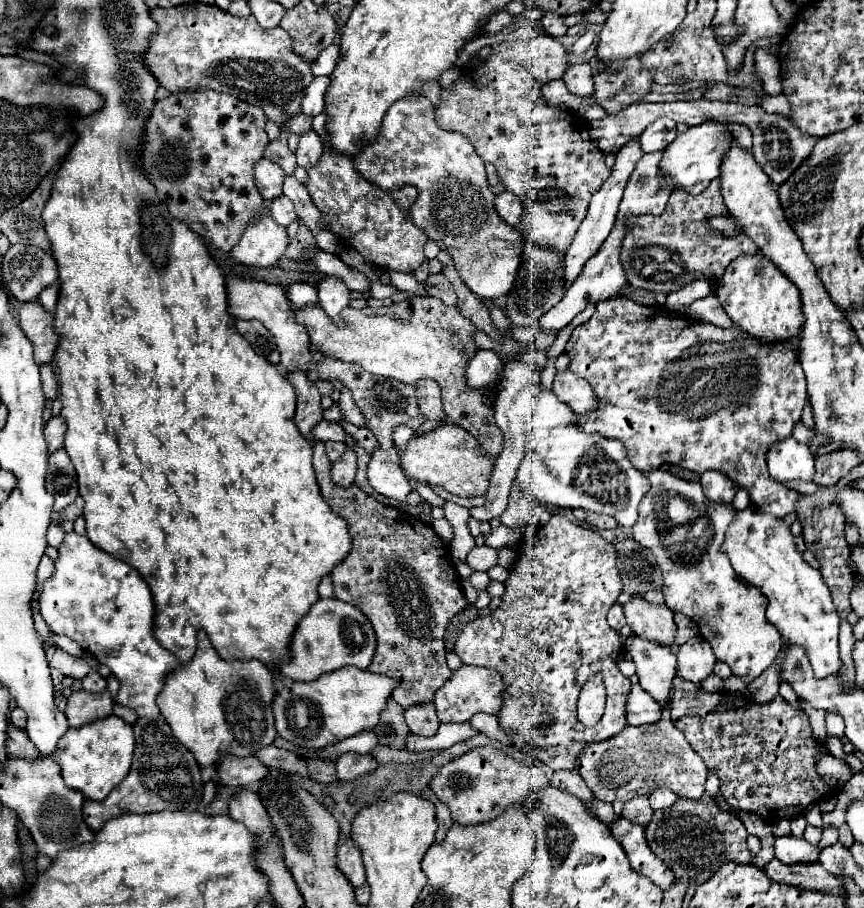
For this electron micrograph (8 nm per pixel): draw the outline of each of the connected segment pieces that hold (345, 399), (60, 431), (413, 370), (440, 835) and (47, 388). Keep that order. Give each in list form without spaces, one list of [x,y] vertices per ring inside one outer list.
[[[342,385],[340,389],[340,399],[338,399],[338,407],[342,411],[342,419],[348,421],[348,423],[354,423],[358,427],[362,427],[366,421],[364,421],[364,415],[360,413],[360,409],[356,407],[354,399],[352,399],[352,393],[346,389],[346,385]]]
[[[52,417],[46,427],[44,427],[44,435],[46,435],[46,443],[48,443],[48,453],[54,453],[62,447],[64,443],[64,433],[66,433],[66,423],[62,417]]]
[[[428,295],[410,297],[378,309],[344,309],[344,327],[334,325],[318,305],[296,309],[296,319],[308,329],[312,345],[326,357],[358,363],[370,373],[398,379],[402,383],[434,379],[442,389],[442,401],[448,419],[470,431],[488,455],[498,455],[502,451],[504,437],[494,421],[496,389],[490,385],[472,389],[466,381],[466,367],[478,351],[474,345],[474,335],[478,329],[474,329],[474,325],[470,325],[470,321],[458,313],[458,307],[442,305],[442,301]]]
[[[430,789],[422,791],[422,797],[428,797],[434,805],[436,805],[436,821],[438,821],[438,831],[436,831],[436,841],[442,843],[448,829],[452,827],[452,819],[450,819],[450,809],[446,809],[446,805],[442,801],[438,801],[438,797],[434,793],[430,793]]]
[[[48,363],[40,365],[40,373],[42,373],[42,389],[44,395],[56,395],[58,393],[58,385],[56,385],[56,377],[52,373],[52,367]]]

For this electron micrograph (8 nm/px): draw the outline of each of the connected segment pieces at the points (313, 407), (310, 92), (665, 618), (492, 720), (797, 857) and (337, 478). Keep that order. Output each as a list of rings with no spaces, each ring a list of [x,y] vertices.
[[[292,371],[286,377],[292,383],[296,397],[298,397],[294,423],[300,429],[302,437],[306,437],[308,441],[314,441],[312,429],[314,429],[314,425],[318,425],[318,421],[322,421],[322,407],[320,407],[322,395],[318,393],[316,385],[308,379],[308,375],[304,371]]]
[[[316,77],[306,89],[302,99],[302,111],[306,115],[320,115],[324,111],[324,93],[328,89],[328,77]]]
[[[634,595],[634,601],[624,605],[626,621],[632,627],[632,631],[648,641],[666,645],[678,651],[678,643],[674,641],[676,637],[676,623],[674,623],[674,613],[666,609],[666,605],[652,605],[644,601],[640,595]]]
[[[476,713],[476,715],[470,719],[470,725],[472,725],[476,731],[480,731],[480,733],[484,733],[484,735],[496,739],[496,741],[500,741],[500,743],[504,743],[504,745],[510,745],[510,739],[508,739],[508,735],[502,731],[502,727],[498,725],[496,717],[490,717],[488,713]]]
[[[794,835],[774,837],[774,851],[782,863],[814,863],[818,861],[820,849]]]
[[[352,449],[344,453],[344,457],[336,463],[332,463],[332,481],[342,487],[350,487],[354,483],[356,475],[356,455]]]

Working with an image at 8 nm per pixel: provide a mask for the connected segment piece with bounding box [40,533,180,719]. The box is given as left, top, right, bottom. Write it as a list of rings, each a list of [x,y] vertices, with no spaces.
[[[66,533],[62,545],[60,545],[60,559],[56,561],[56,573],[54,577],[44,585],[42,591],[42,617],[50,625],[50,629],[56,635],[66,635],[72,641],[76,641],[86,653],[92,653],[98,663],[108,665],[114,673],[114,677],[120,681],[120,691],[116,697],[116,703],[134,709],[140,717],[156,719],[160,715],[156,705],[156,695],[160,693],[164,685],[164,677],[168,671],[174,671],[180,667],[174,653],[158,645],[154,637],[154,617],[156,607],[150,593],[150,587],[146,585],[144,577],[124,561],[108,555],[106,551],[98,549],[88,541],[88,537],[80,537],[76,533]]]

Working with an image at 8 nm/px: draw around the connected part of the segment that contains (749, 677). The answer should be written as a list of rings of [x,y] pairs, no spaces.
[[[700,493],[692,495],[690,503],[706,503],[706,515],[712,525],[712,541],[706,545],[706,551],[702,551],[700,563],[686,565],[682,557],[672,559],[664,551],[664,547],[660,547],[660,531],[658,519],[654,519],[654,503],[642,509],[640,519],[634,525],[634,539],[640,543],[640,547],[654,553],[656,563],[662,569],[662,593],[666,597],[666,605],[674,613],[684,613],[692,621],[700,623],[700,635],[706,637],[706,641],[712,645],[716,659],[724,661],[734,675],[750,683],[774,663],[782,645],[782,637],[764,617],[766,597],[762,597],[762,591],[758,587],[746,585],[746,581],[742,581],[734,573],[726,553],[720,551],[724,533],[730,521],[734,521],[736,517],[736,509],[732,505],[714,505],[712,501],[706,501],[706,497],[702,497]]]

